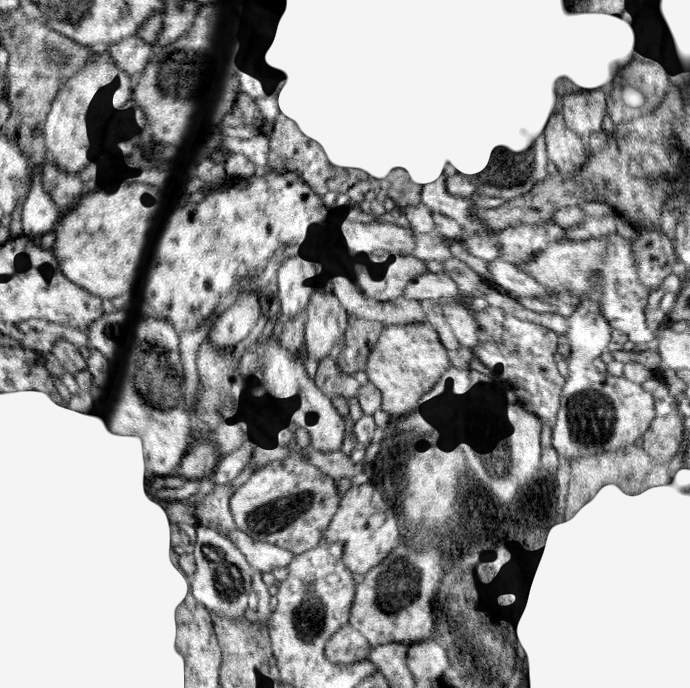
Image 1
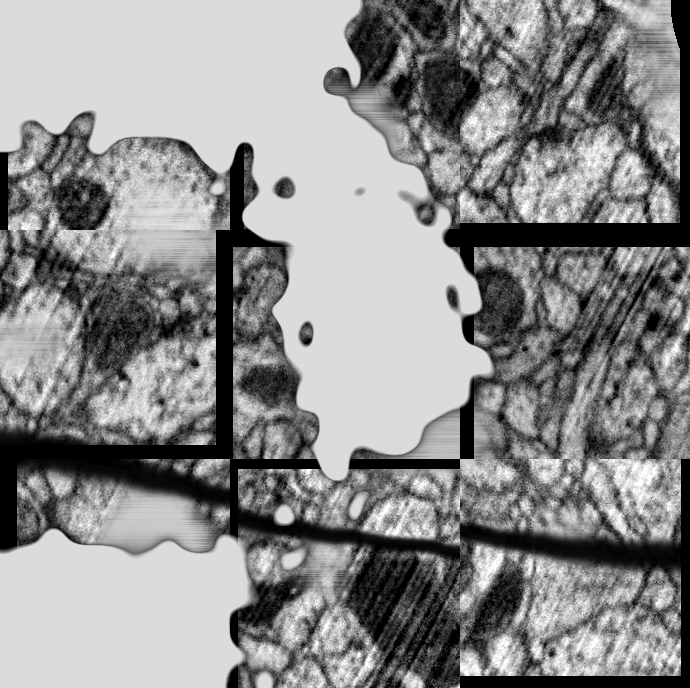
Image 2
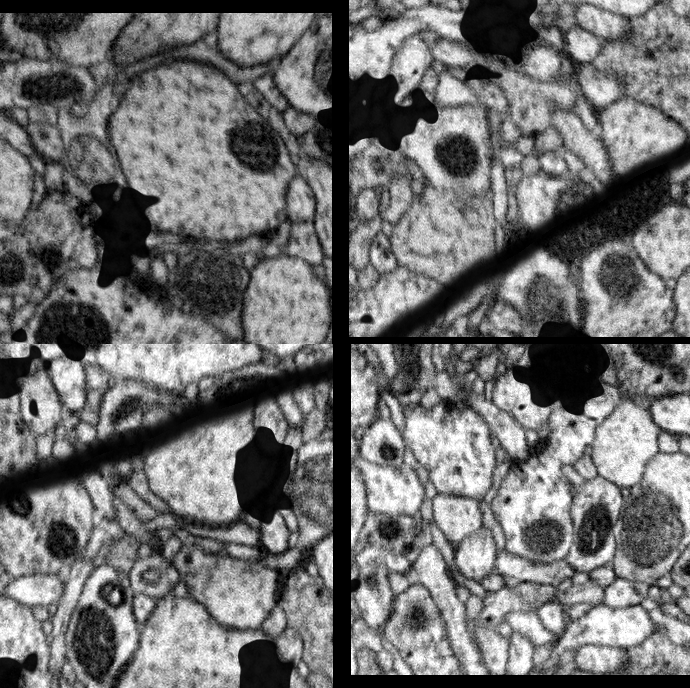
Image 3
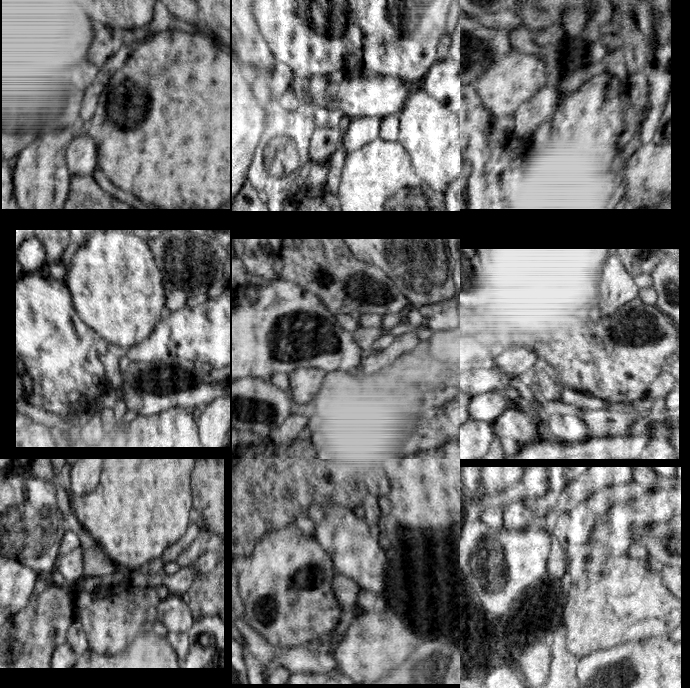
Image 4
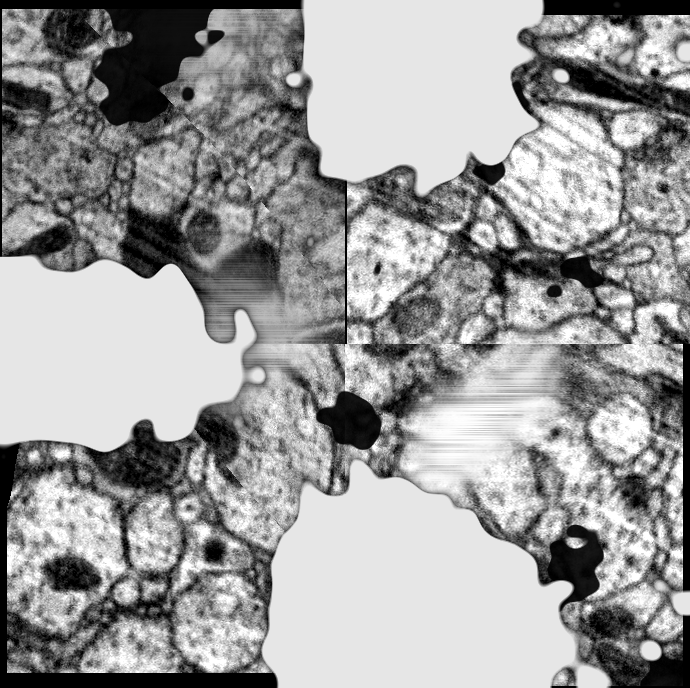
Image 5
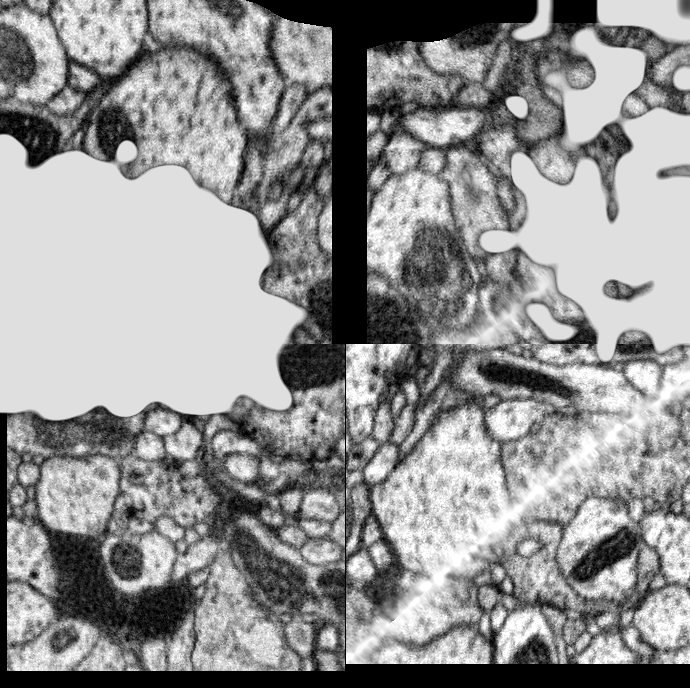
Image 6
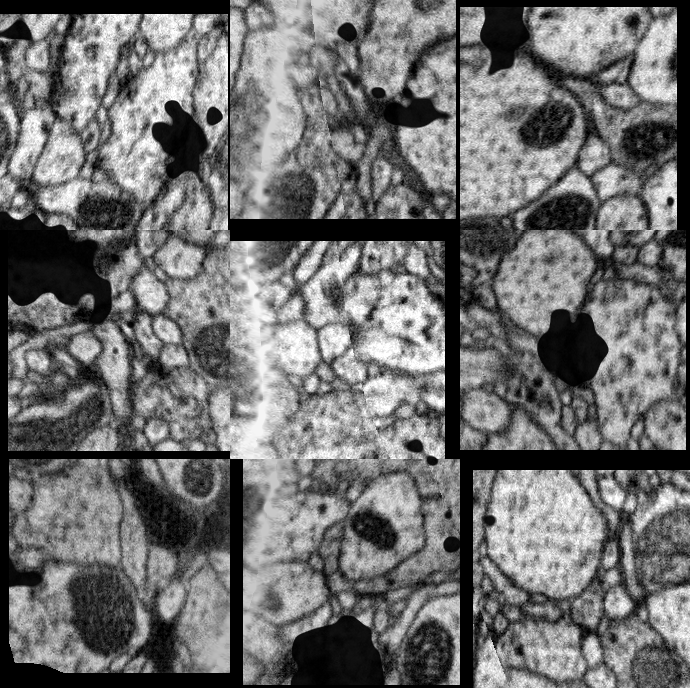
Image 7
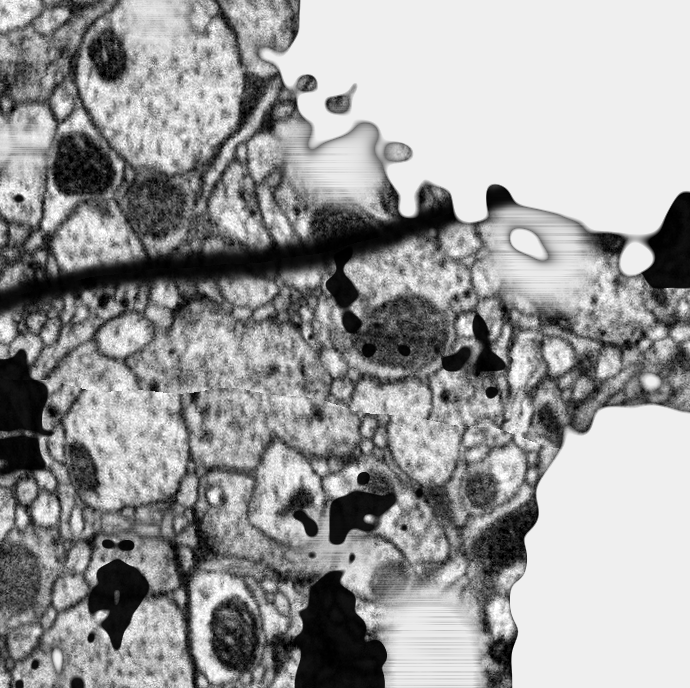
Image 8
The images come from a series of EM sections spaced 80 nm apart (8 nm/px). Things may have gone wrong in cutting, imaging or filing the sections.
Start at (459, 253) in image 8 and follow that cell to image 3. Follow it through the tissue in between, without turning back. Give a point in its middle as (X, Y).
(625, 627)

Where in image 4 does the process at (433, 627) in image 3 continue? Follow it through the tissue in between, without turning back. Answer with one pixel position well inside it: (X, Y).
(610, 359)

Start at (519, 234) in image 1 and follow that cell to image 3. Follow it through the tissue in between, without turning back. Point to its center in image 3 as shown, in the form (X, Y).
(520, 653)

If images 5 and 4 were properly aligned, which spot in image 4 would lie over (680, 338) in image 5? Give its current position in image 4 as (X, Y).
(236, 676)

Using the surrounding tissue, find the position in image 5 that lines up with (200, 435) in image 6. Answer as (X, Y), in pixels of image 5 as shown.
(253, 51)

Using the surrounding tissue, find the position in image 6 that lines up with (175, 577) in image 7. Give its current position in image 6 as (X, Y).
(137, 660)

